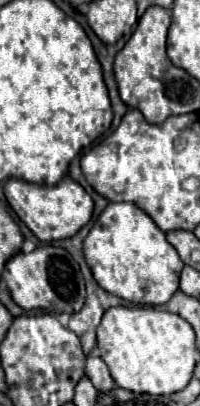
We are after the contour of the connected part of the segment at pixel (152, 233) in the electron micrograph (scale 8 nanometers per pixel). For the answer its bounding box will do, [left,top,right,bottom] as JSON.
[84,202,184,306]

